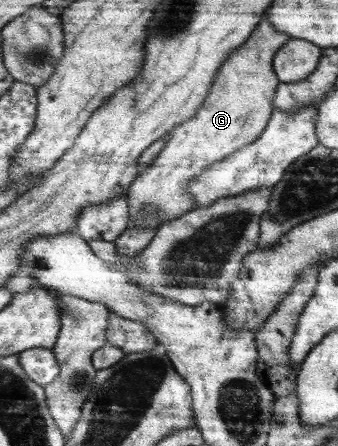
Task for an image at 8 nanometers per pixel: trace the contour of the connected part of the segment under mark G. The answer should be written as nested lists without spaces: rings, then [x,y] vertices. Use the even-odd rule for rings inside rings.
[[[263,19],[246,43],[228,58],[195,117],[170,132],[173,138],[154,159],[150,169],[138,172],[131,183],[127,193],[132,227],[155,227],[150,218],[143,218],[144,211],[150,206],[158,208],[157,217],[163,223],[187,214],[195,207],[188,184],[213,163],[259,139],[274,113],[274,101],[281,85],[274,69],[275,56],[292,38],[279,31],[270,20]]]

